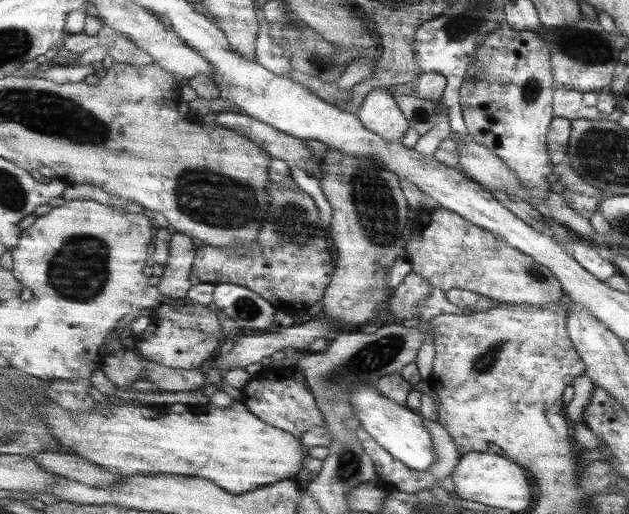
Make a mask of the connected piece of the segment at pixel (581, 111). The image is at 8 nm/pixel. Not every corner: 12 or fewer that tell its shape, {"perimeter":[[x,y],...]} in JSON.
{"perimeter":[[554,87],[554,119],[604,117],[596,107],[582,103],[582,93],[566,87]]}

